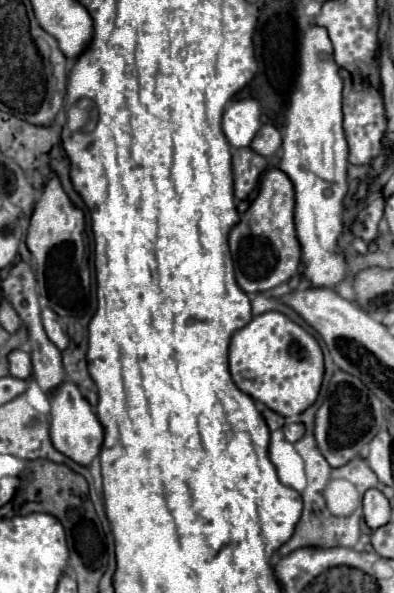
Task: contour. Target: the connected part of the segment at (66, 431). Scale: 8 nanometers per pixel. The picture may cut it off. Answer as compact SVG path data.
M63 381L57 389L53 389L49 395L51 403L51 441L55 449L77 461L79 465L89 465L93 457L99 455L99 449L103 445L103 427L99 425L99 419L91 411L87 399L79 391L79 387L71 381Z

